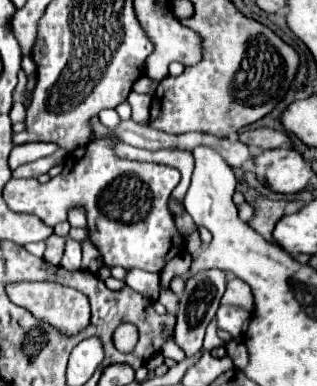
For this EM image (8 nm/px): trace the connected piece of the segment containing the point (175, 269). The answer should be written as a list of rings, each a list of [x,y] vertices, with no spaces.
[[[187,252],[177,256],[174,260],[170,260],[170,264],[166,264],[166,268],[162,270],[162,280],[160,280],[162,288],[164,288],[164,290],[170,288],[172,278],[174,278],[174,276],[186,274],[190,269],[191,263],[192,256]]]

